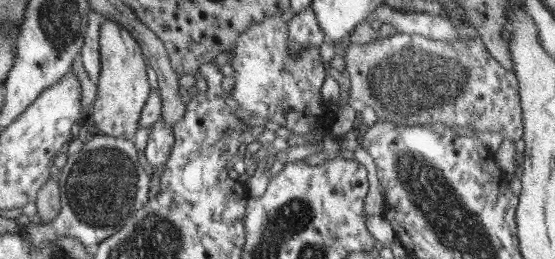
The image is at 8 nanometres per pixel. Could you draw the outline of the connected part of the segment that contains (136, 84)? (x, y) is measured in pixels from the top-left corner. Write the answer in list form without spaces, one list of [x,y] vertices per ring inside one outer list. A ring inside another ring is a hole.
[[[112,17],[102,18],[99,34],[100,76],[90,114],[104,135],[133,140],[136,122],[141,122],[142,109],[148,96],[152,96],[152,87],[146,80],[146,62],[138,41]]]

